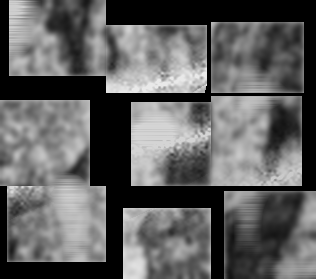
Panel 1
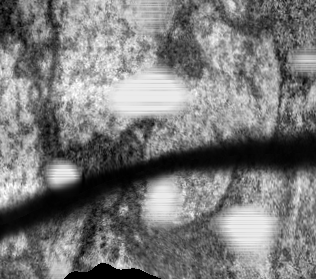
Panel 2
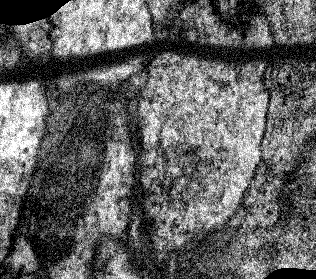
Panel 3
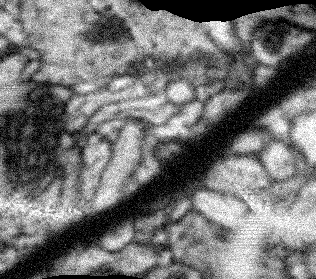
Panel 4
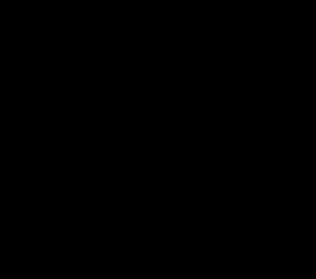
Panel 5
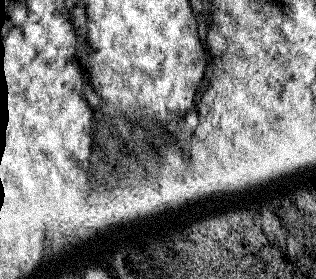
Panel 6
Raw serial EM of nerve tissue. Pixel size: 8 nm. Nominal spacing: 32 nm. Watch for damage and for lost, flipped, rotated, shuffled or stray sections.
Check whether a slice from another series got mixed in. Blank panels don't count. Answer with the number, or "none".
4

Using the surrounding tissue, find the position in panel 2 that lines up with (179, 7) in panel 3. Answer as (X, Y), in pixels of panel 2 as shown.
(183, 9)

